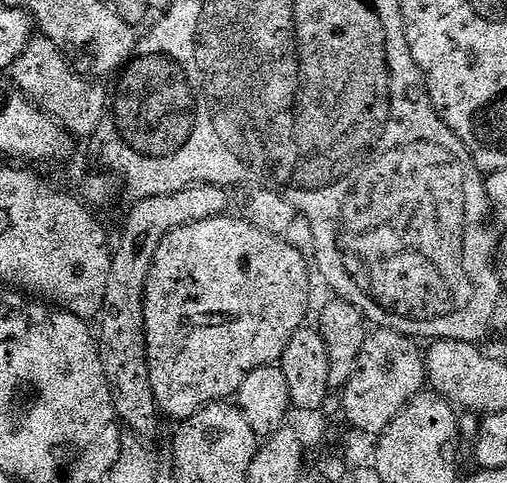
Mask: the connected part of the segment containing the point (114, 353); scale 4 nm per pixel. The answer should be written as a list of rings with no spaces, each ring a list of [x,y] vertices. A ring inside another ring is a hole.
[[[191,184],[175,194],[143,198],[132,205],[121,228],[121,241],[112,249],[111,274],[107,274],[107,298],[99,317],[99,347],[105,377],[109,383],[111,408],[132,435],[153,442],[161,428],[163,413],[151,390],[151,370],[145,333],[145,287],[151,265],[163,238],[175,229],[207,218],[226,215],[231,196],[217,184]]]

